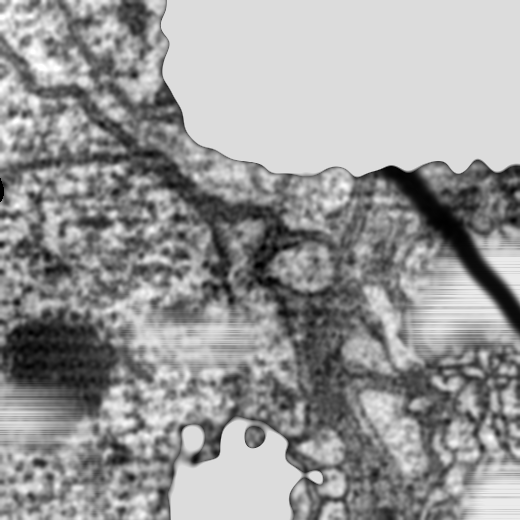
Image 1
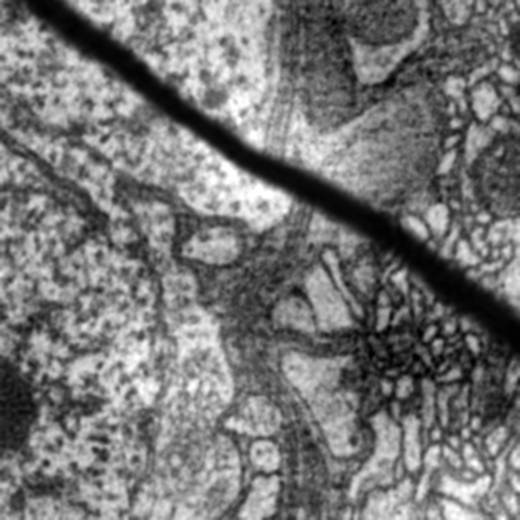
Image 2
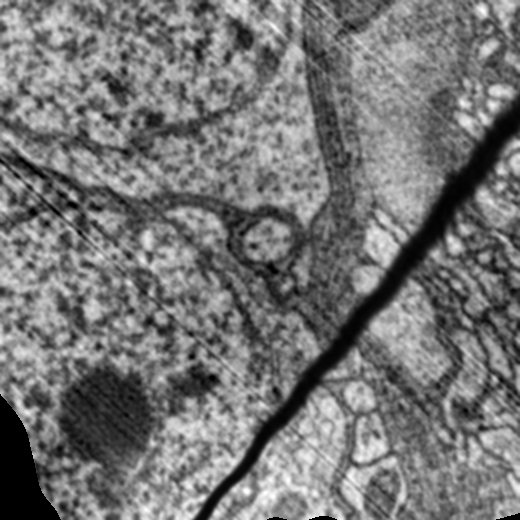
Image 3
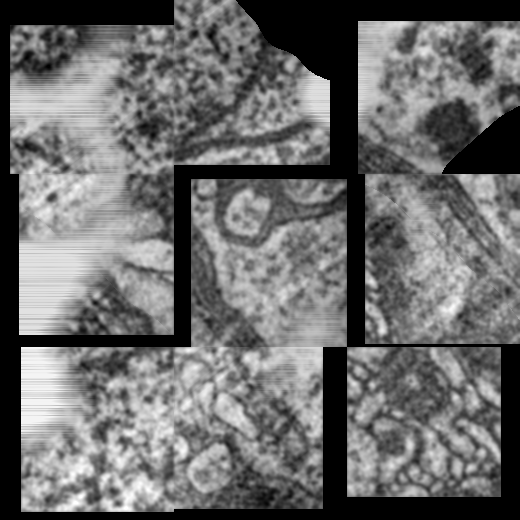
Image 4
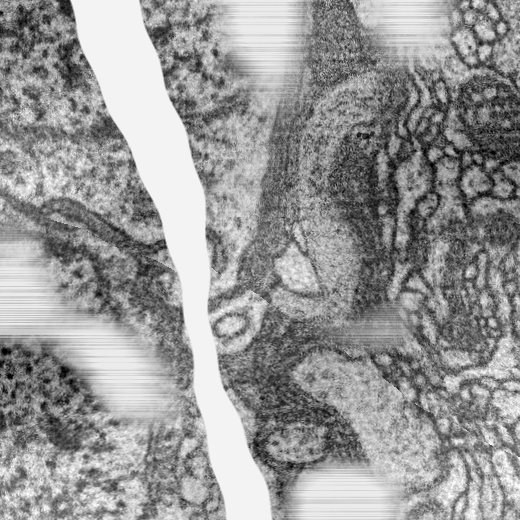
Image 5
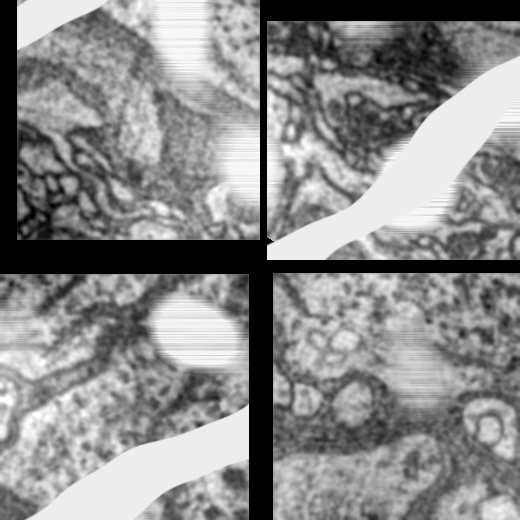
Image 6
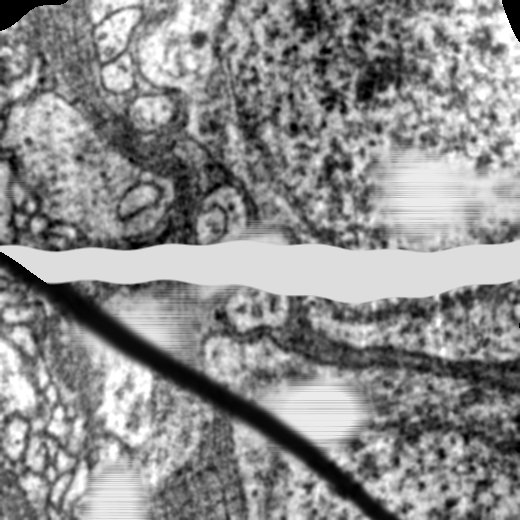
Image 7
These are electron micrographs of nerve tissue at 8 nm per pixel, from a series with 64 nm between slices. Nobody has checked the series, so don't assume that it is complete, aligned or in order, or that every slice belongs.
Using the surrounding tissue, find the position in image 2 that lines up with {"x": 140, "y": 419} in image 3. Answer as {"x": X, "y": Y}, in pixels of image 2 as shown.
{"x": 22, "y": 420}

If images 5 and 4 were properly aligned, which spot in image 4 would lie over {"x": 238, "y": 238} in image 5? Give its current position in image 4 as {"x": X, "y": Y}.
{"x": 231, "y": 262}

